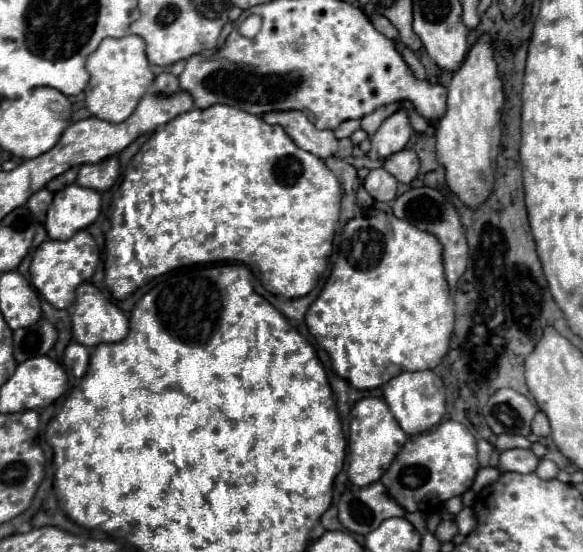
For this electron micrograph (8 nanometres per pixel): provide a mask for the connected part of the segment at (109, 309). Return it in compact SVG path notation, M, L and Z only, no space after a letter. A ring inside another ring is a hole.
M82 283L76 289L72 333L74 339L86 347L116 343L128 333L128 319L100 293L98 287Z

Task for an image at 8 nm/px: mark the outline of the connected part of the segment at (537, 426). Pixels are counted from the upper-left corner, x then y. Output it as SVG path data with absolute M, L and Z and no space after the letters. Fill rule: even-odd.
M536 413L534 421L532 421L532 433L538 435L538 437L548 437L550 435L550 423L548 423L544 413Z

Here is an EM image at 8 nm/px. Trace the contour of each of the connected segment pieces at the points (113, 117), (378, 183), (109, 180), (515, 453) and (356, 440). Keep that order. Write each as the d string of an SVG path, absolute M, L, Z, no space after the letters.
M126 35L120 39L104 39L100 47L88 57L86 69L90 83L84 89L88 111L108 123L122 123L132 115L138 101L150 91L154 73L144 53L144 41L138 35Z
M372 169L368 173L368 177L364 179L364 189L376 199L376 201L392 201L396 199L396 189L398 189L398 181L388 175L388 171L380 169Z
M108 157L96 165L82 165L76 183L80 187L92 187L94 191L108 191L120 175L120 163L118 157Z
M510 449L500 453L500 473L534 473L538 465L538 457L530 449Z
M366 397L352 407L352 423L350 423L350 463L348 463L348 479L358 485L366 487L378 481L384 471L390 467L392 459L406 443L408 435L400 429L394 415L390 413L388 405L382 399Z

